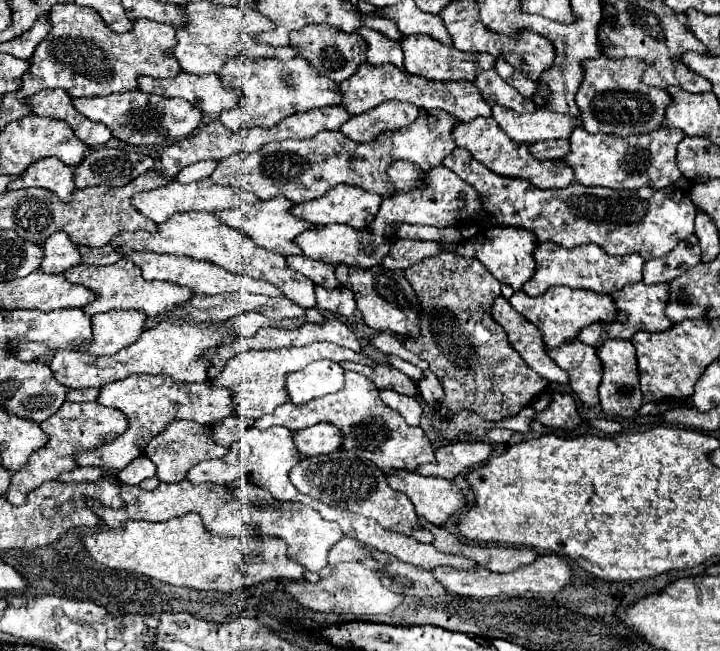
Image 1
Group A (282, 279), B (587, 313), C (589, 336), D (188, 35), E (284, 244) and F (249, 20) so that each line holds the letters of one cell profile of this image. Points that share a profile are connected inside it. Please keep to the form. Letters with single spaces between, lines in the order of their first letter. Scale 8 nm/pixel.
A
B
C
D F
E

